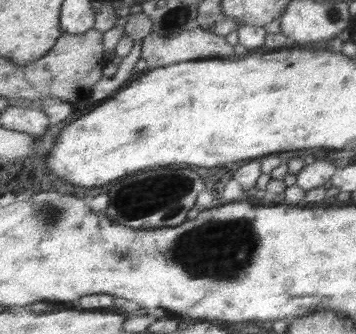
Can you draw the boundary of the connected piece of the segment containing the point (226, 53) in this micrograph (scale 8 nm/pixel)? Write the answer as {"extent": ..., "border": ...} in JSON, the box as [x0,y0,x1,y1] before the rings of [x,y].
{"extent":[142,26,234,70],"border":[[[198,26],[168,38],[152,32],[145,38],[142,58],[147,61],[148,70],[152,70],[188,61],[234,56],[234,45],[228,42],[227,36]]]}

